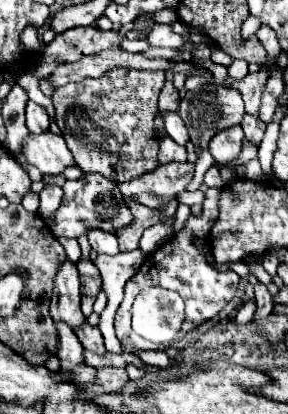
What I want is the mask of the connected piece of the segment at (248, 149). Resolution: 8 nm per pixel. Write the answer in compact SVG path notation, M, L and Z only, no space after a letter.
M247 138L243 141L243 148L240 153L240 157L238 159L231 161L230 163L226 163L226 165L220 165L220 163L214 162L214 166L221 170L222 168L230 168L234 169L239 165L246 164L249 160L257 157L259 147L252 144Z

